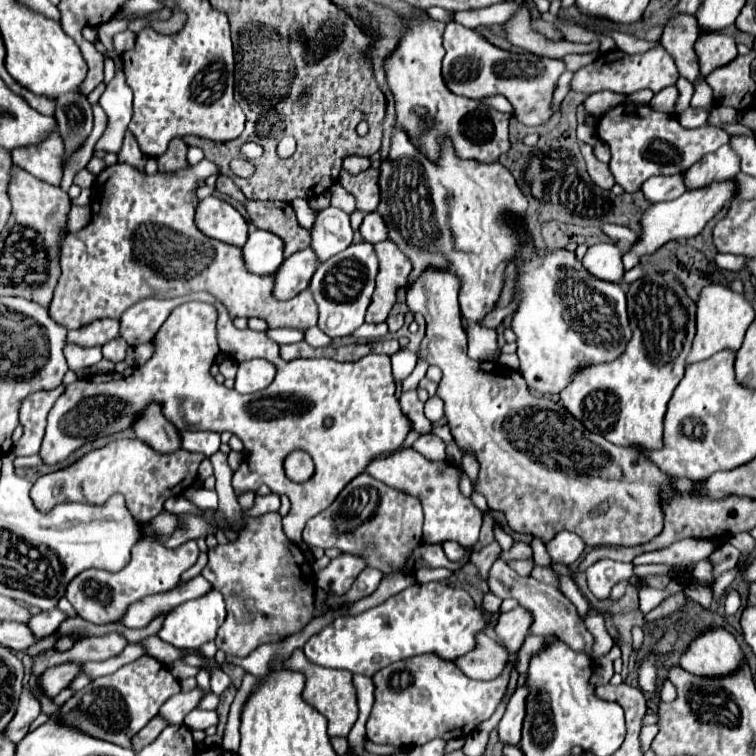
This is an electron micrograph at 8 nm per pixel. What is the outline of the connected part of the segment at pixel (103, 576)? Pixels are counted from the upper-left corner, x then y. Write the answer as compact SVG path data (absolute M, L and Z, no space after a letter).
M161 512L157 518L147 522L145 530L149 532L149 538L143 538L141 542L137 542L133 546L131 562L123 570L105 572L105 570L91 568L91 570L85 570L83 574L75 576L75 580L69 582L69 586L67 586L65 598L75 608L77 616L91 624L117 622L125 614L129 604L141 600L143 596L159 594L159 592L167 592L167 590L175 588L181 582L181 574L187 568L191 568L199 556L197 542L185 542L177 550L169 550L169 548L161 546L157 542L157 538L153 538L159 534L171 534L175 528L177 528L177 518L173 518L173 514L169 514L169 512Z

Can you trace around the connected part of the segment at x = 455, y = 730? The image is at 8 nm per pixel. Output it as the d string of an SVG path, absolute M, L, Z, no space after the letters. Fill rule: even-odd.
M421 654L415 658L407 658L403 662L395 662L383 670L379 670L379 674L373 676L375 682L375 704L371 710L371 716L367 720L367 740L375 742L375 744L393 744L393 746L401 746L401 748L415 748L415 746L423 746L433 738L441 738L441 740L449 740L449 738L457 738L457 736L467 736L471 734L481 722L489 720L491 714L495 712L499 700L505 694L505 688L509 684L509 672L511 672L511 664L507 664L505 672L489 682L481 682L481 680L471 680L467 678L453 662L445 662L435 654Z

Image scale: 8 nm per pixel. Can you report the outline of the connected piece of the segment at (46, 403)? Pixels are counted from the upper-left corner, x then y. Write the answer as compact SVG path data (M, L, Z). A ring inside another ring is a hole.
M63 386L55 390L35 392L27 396L27 400L23 400L23 406L19 410L19 422L23 426L23 436L17 442L17 446L13 446L13 452L17 456L29 456L29 454L39 452L39 446L45 434L45 416L51 410L53 402L61 396L61 392L63 392Z

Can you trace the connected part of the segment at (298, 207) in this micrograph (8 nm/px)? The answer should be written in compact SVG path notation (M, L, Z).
M295 200L295 202L291 202L291 204L293 204L295 212L297 212L297 220L299 220L299 224L301 224L305 230L311 230L311 226L313 226L317 214L309 208L307 200Z

